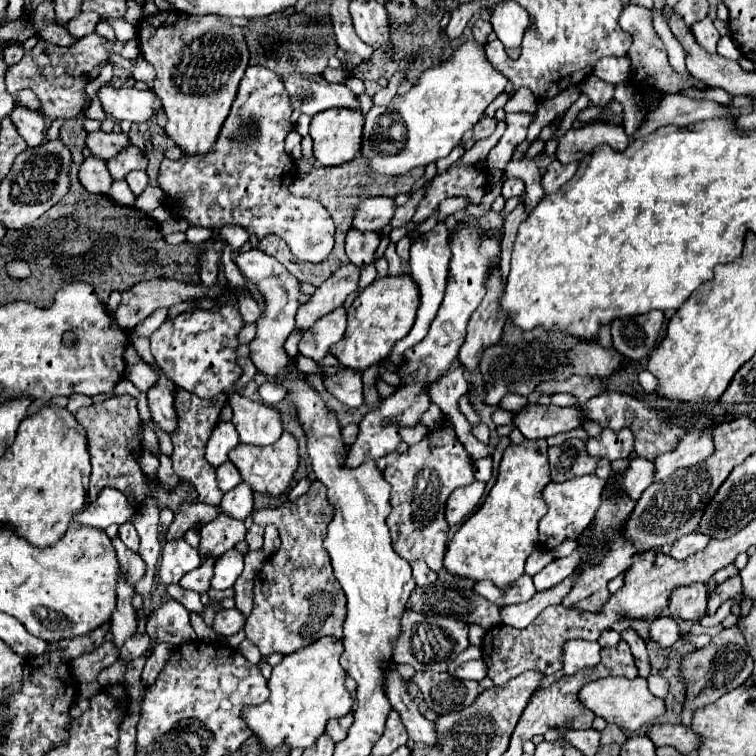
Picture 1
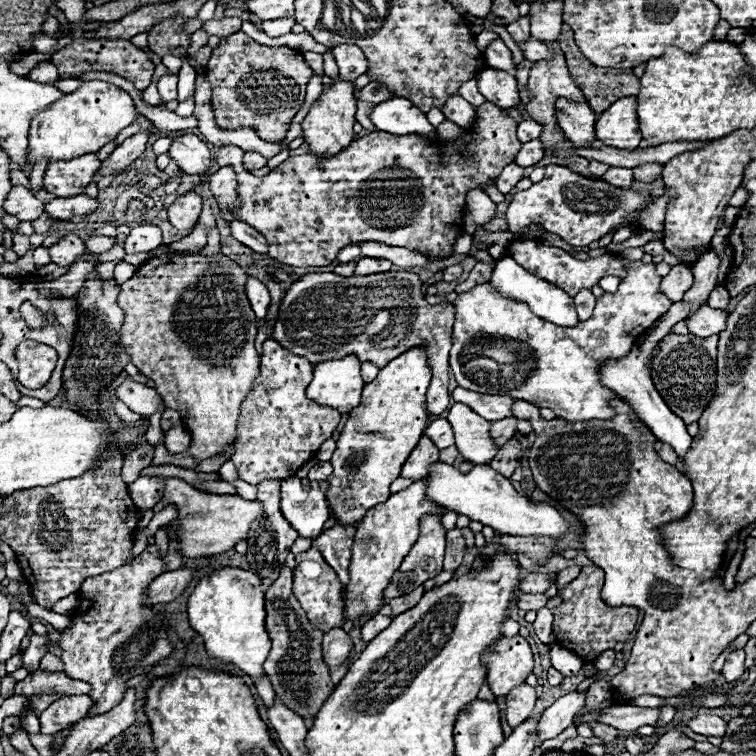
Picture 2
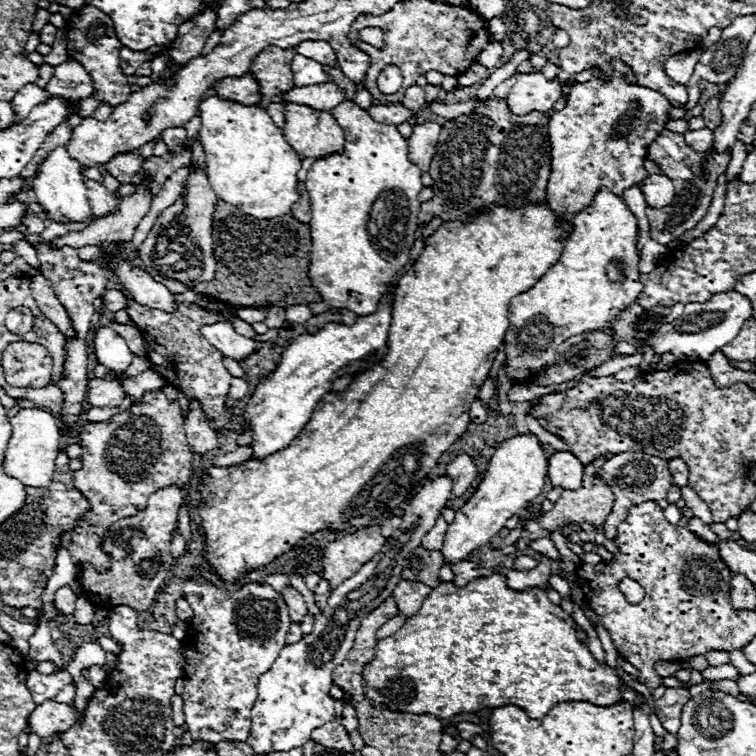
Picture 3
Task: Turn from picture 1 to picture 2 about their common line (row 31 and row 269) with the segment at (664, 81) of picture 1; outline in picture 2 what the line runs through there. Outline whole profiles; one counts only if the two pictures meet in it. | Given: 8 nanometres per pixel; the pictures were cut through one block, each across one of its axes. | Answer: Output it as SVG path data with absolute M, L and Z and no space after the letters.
M622 260L626 278L618 290L614 294L606 292L596 302L594 316L574 328L562 328L534 316L524 302L502 298L488 284L460 294L460 300L454 300L456 320L450 350L450 368L458 386L526 400L538 408L554 410L556 418L566 422L610 420L616 416L610 402L618 400L618 394L600 382L602 364L628 356L638 336L644 336L672 306L658 290L662 276L656 274L656 264Z

